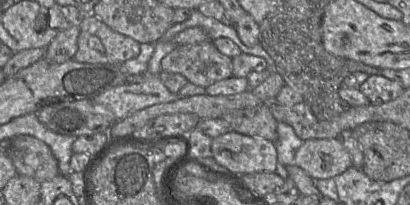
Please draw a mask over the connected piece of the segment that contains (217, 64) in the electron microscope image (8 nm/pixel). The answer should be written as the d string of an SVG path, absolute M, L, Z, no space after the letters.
M213 41L177 46L162 59L161 69L179 73L203 88L233 76L232 58L221 53Z

